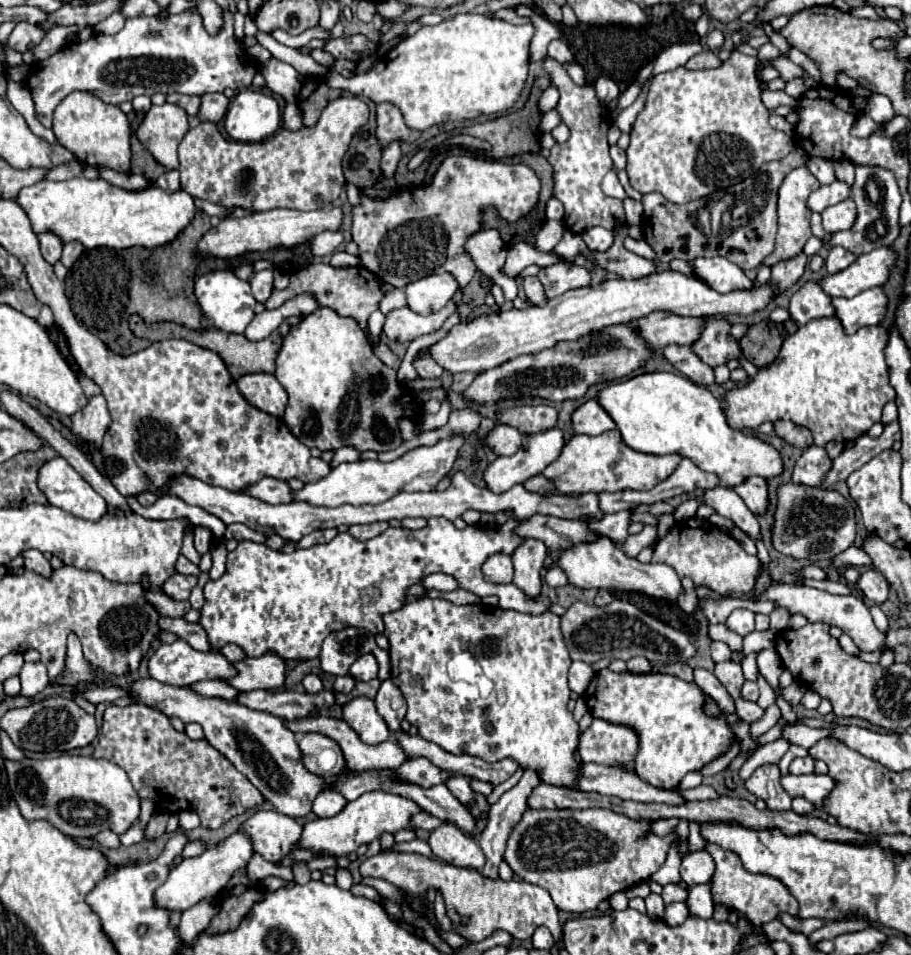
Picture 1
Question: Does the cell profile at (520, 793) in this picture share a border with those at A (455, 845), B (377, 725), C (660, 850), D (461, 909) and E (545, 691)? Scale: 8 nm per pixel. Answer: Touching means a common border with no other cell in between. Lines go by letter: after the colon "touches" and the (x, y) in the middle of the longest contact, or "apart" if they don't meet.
A: touches (482, 852)
B: apart
C: touches (510, 833)
D: touches (487, 876)
E: touches (534, 771)

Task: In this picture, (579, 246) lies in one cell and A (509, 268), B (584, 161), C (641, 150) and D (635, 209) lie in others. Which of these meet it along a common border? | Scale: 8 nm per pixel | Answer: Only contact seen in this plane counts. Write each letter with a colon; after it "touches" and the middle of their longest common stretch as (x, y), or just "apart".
A: touches (559, 255)
B: touches (573, 232)
C: apart
D: apart

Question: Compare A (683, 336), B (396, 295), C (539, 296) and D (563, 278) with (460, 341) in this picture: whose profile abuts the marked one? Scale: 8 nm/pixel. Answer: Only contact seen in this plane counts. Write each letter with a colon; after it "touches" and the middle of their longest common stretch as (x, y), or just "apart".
A: touches (674, 314)
B: apart
C: touches (541, 306)
D: touches (569, 290)

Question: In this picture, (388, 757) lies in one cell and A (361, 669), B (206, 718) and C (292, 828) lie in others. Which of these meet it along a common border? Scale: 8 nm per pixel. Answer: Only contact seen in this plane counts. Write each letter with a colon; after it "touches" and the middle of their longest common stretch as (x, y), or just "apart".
A: apart
B: touches (289, 728)
C: apart

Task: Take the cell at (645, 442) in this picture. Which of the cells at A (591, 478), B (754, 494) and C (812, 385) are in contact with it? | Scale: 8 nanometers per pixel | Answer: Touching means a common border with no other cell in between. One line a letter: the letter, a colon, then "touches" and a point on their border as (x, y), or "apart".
A: touches (643, 452)
B: touches (749, 479)
C: touches (729, 424)

